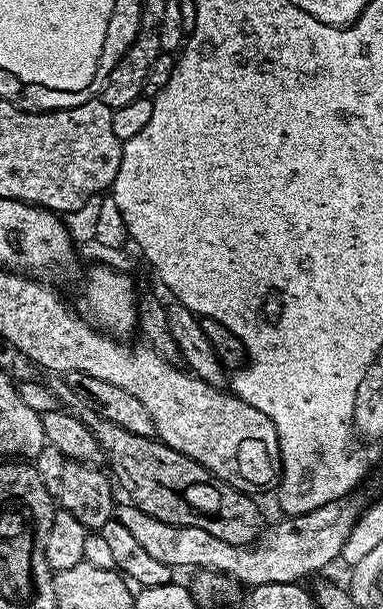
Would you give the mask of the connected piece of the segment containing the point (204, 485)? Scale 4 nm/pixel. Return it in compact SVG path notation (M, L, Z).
M52 378L49 386L58 402L74 412L91 431L100 452L107 457L114 482L119 489L123 489L130 504L160 522L200 527L215 538L236 546L252 544L258 538L261 513L250 494L223 483L201 464L182 452L167 447L156 438L134 435L103 419L82 403L75 391L67 386L64 378Z

